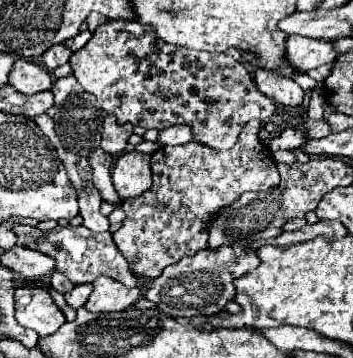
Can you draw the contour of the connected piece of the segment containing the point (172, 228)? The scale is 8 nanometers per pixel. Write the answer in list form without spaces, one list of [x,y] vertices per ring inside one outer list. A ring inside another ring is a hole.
[[[252,119],[240,133],[238,143],[228,151],[212,151],[190,141],[178,147],[160,147],[152,155],[154,185],[144,195],[122,201],[126,219],[122,229],[114,233],[114,243],[138,277],[156,279],[164,267],[200,249],[208,249],[210,221],[224,207],[232,205],[244,191],[268,191],[278,185],[280,175],[276,163],[268,145],[258,139],[262,127],[264,121]],[[182,205],[188,209],[178,209]],[[136,255],[138,261],[132,263]]]

